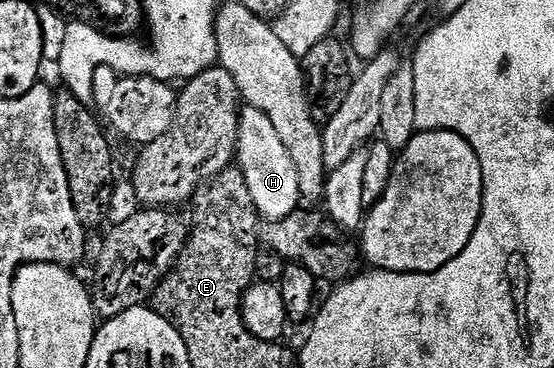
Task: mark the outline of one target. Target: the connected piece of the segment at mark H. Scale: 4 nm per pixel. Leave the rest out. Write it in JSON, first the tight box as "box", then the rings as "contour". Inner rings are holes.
{"box":[237,105,300,222],"contour":[[[244,105],[239,112],[237,166],[245,176],[245,184],[249,184],[249,196],[253,196],[256,210],[267,222],[279,221],[300,209],[297,168],[293,168],[289,150],[281,144],[281,136],[277,136],[277,128],[273,128],[269,116],[249,105]]]}

